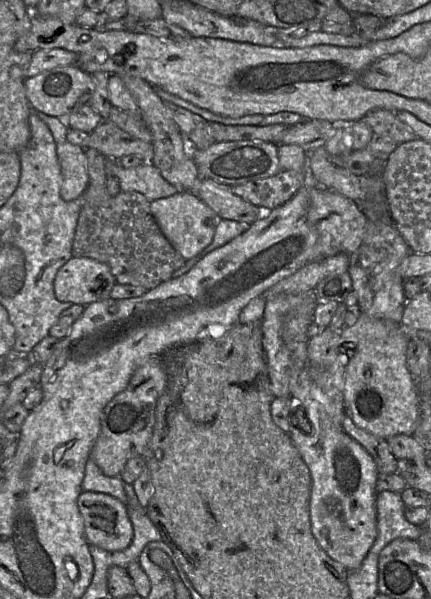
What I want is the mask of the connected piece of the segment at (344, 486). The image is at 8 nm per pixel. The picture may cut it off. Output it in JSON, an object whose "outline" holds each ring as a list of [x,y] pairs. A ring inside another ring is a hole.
{"outline":[[[307,366],[303,369],[297,380],[290,383],[289,390],[290,397],[295,401],[295,405],[303,407],[312,426],[311,434],[302,432],[298,427],[293,427],[288,433],[311,475],[310,522],[312,534],[319,546],[333,560],[339,562],[348,570],[357,570],[377,537],[376,499],[378,493],[376,482],[379,472],[366,450],[343,430],[337,429],[327,415],[321,404],[323,394],[311,377],[310,367]]]}

